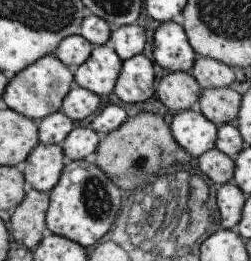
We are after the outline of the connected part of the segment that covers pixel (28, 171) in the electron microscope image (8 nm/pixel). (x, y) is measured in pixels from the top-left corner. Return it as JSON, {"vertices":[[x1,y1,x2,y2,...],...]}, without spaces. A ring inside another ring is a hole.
{"vertices":[[39,144,17,169,22,170,24,180,37,190,49,195,57,185,67,159,60,144]]}

